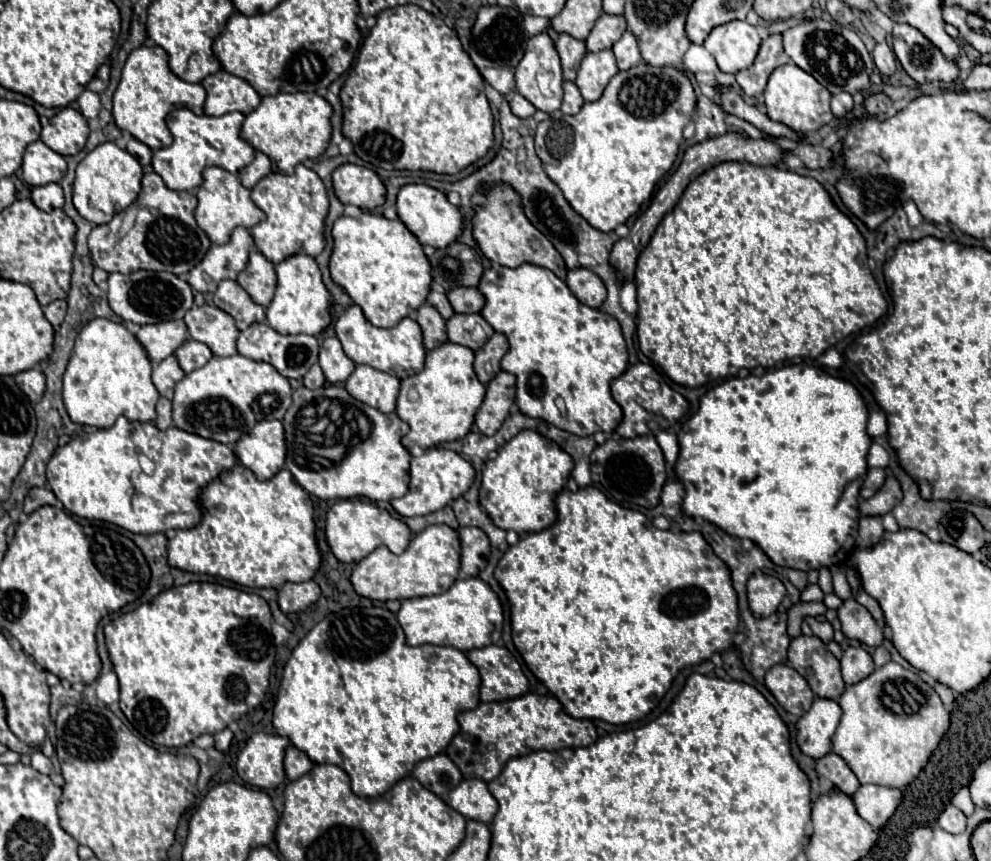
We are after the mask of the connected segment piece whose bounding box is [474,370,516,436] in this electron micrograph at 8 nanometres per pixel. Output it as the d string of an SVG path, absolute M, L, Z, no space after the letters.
M502 370L494 380L490 380L486 398L480 410L476 412L476 420L474 420L482 434L494 436L494 432L498 432L498 428L510 414L514 396L516 396L516 376L514 374Z

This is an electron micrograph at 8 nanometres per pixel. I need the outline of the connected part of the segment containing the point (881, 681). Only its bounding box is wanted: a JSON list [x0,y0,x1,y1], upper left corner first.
[832,662,950,788]

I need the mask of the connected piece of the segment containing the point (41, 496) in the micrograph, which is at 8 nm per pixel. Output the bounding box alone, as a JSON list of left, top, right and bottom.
[24,488,58,514]

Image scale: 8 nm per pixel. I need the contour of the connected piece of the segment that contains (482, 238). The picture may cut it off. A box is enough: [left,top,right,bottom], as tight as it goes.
[472,184,568,278]

